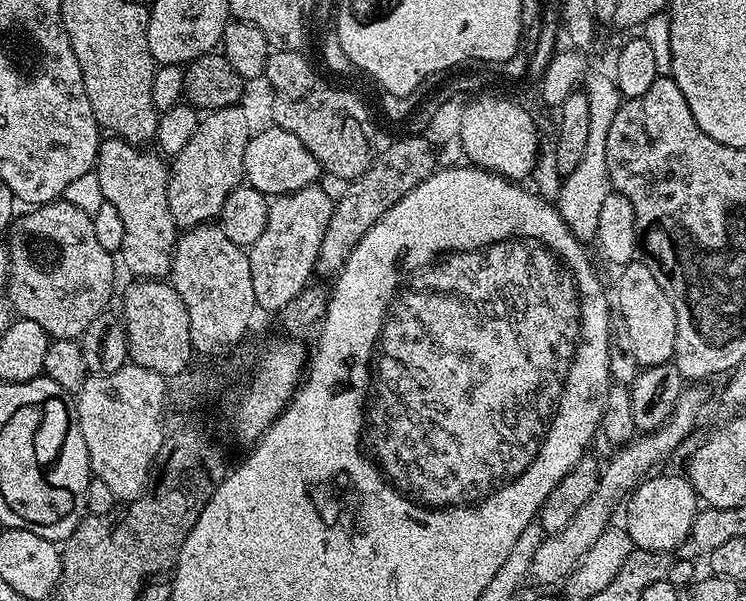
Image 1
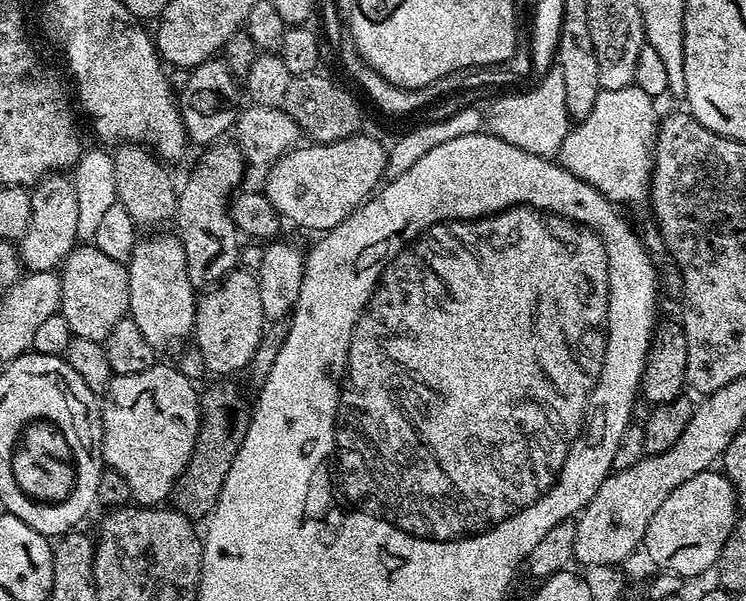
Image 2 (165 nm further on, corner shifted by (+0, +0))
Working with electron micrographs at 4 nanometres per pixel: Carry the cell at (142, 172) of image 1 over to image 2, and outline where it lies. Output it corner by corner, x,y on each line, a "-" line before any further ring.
152,234
149,240
144,238
137,239
132,256
129,258
126,265
128,269
128,285
130,286
130,298
128,299
128,316
136,323
138,330
142,330
142,335
145,336
146,342
150,342
150,346
157,350
163,350
168,348
171,344
176,344
179,340
184,340
193,335
196,327
196,301
198,299
197,289
193,288
190,282
190,274
188,273
188,267
186,266
186,250
182,250
182,242
180,241
179,235
171,234
172,236
156,236
160,234

